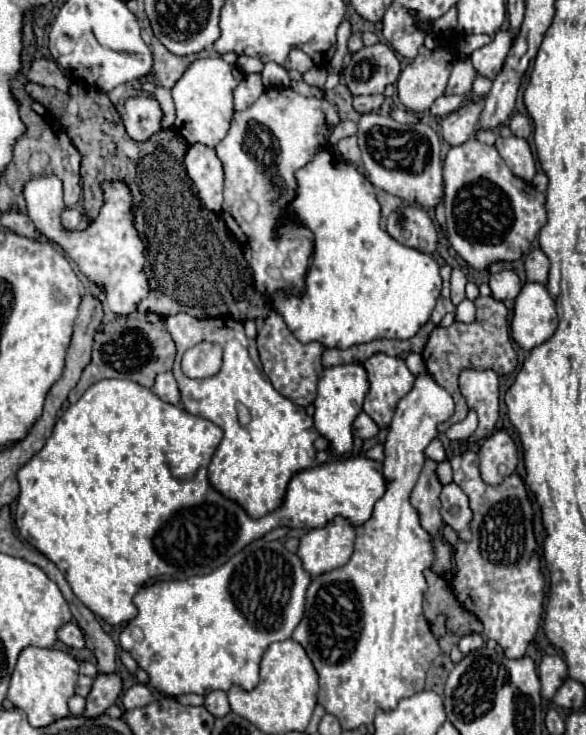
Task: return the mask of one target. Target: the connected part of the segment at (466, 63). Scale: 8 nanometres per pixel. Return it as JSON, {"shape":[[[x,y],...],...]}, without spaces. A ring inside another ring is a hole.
{"shape":[[[460,58],[454,64],[454,68],[452,68],[452,74],[450,74],[450,80],[448,80],[444,96],[452,96],[452,94],[460,94],[462,96],[462,94],[470,92],[474,78],[476,78],[476,70],[472,68],[470,60],[468,58]]]}

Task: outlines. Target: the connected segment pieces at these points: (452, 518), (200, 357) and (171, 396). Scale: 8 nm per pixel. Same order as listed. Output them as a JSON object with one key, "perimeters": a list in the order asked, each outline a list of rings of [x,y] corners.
{"perimeters":[[[[454,482],[444,484],[442,492],[440,492],[440,502],[442,502],[442,520],[444,524],[450,524],[462,540],[470,540],[470,518],[472,518],[472,510],[468,508],[468,496],[462,492],[460,486],[456,486]]],[[[200,342],[186,350],[182,370],[188,378],[214,376],[222,366],[222,346],[216,342]]],[[[162,372],[156,376],[156,384],[152,388],[162,400],[166,400],[168,404],[178,406],[180,404],[180,392],[178,392],[178,384],[174,380],[172,372]]]]}

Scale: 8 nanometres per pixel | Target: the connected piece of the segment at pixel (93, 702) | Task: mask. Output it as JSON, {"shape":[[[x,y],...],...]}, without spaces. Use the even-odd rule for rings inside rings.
{"shape":[[[116,672],[114,674],[98,674],[94,678],[92,692],[86,698],[84,716],[88,716],[88,718],[100,716],[102,712],[106,712],[108,706],[112,706],[116,702],[120,692],[122,692],[122,678]]]}

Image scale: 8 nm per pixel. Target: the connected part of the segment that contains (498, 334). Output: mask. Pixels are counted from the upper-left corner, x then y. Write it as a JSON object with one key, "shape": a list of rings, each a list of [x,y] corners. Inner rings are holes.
{"shape":[[[478,296],[476,300],[476,320],[470,324],[458,322],[454,320],[452,326],[442,328],[436,326],[434,332],[428,338],[426,348],[422,350],[422,358],[426,364],[428,374],[442,386],[446,388],[454,402],[456,402],[456,412],[450,420],[442,422],[440,428],[450,428],[454,422],[460,422],[466,418],[468,414],[468,406],[464,396],[458,390],[458,374],[466,368],[470,370],[494,370],[496,374],[510,374],[516,368],[516,352],[512,348],[510,342],[510,334],[508,334],[508,308],[504,306],[502,300],[494,300],[492,296]]]}

